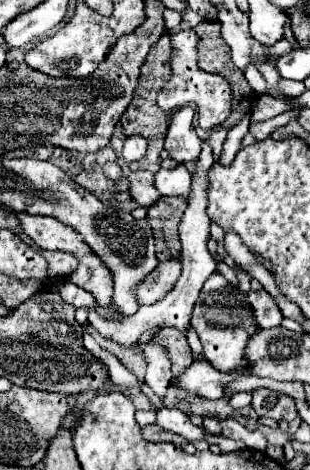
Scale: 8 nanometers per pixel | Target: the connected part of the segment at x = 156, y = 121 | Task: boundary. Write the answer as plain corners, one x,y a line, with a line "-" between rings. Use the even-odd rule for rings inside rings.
164,33
150,49
144,65
140,67
140,83
134,91
134,99
128,105
128,109
122,115
122,127
126,135
142,135
148,141
148,151
144,155
144,159
130,163
132,171
158,171
160,169
160,151
162,151
162,143
164,143
164,135
166,135
166,127
170,125
170,115
164,113
158,103
156,97
162,91
162,87
170,81
172,77
172,67
170,67
170,55
172,55
172,45
170,45
170,35

